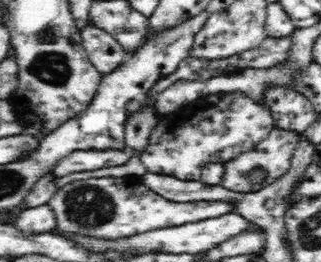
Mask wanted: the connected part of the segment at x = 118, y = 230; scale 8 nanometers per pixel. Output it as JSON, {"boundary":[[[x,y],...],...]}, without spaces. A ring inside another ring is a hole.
{"boundary":[[[136,176],[93,177],[76,180],[60,187],[46,203],[56,215],[56,229],[70,235],[121,239],[137,233],[163,229],[212,217],[225,216],[237,208],[231,200],[219,201],[169,201],[159,197]],[[227,201],[227,203],[225,203]]]}

